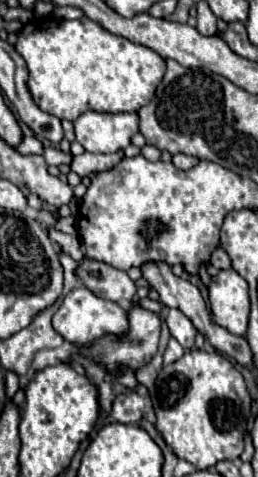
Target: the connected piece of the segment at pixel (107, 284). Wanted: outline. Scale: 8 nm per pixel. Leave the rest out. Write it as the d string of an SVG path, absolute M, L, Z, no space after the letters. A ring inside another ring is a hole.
M84 260L84 264L80 268L76 268L76 274L100 298L124 304L136 296L134 280L126 272L122 272L114 266L106 266L104 262Z

